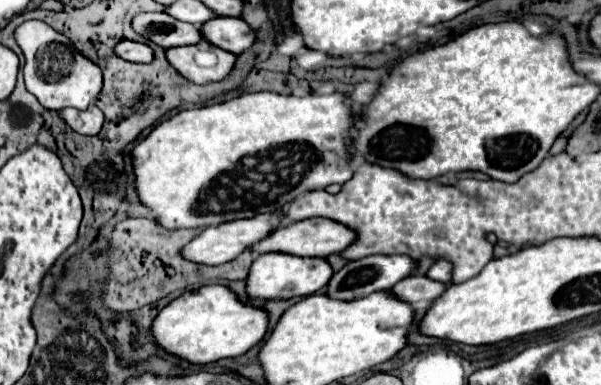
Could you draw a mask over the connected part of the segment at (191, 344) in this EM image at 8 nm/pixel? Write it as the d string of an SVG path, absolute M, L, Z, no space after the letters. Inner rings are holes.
M201 286L171 300L153 320L153 342L189 364L209 364L221 358L235 358L245 354L251 346L261 342L267 334L267 312L237 300L225 286Z

